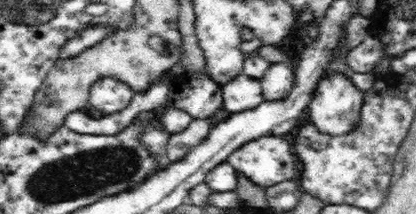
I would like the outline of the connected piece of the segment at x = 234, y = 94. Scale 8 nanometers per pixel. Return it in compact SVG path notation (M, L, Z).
M243 73L222 84L221 88L222 105L229 114L254 109L265 101L259 80Z

